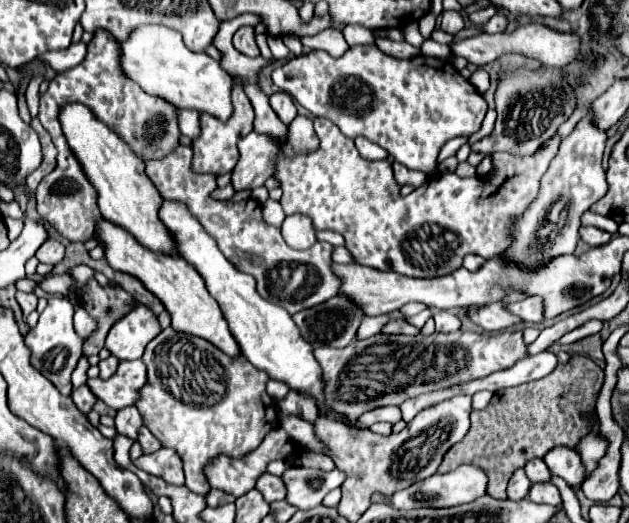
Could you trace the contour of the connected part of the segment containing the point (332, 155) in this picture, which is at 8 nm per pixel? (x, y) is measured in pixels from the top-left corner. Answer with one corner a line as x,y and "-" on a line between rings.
316,118
316,134
320,140
318,150
308,154
296,154
286,158
278,152
274,162
274,178
284,190
280,204
284,212
304,214
314,220
318,230
334,230
346,238
346,250
356,264
374,270
392,270
410,278
438,278
452,274
462,266
464,256
478,254
482,258
494,258
510,244
510,218
522,214
526,206
538,194
540,178
548,170
550,160
556,156
560,146
560,136
552,136
542,144
542,148
532,156
512,156
508,152
494,152
492,166
496,172
490,178
460,178
454,172
444,172
438,176
428,176
426,182
416,188
410,196
400,196
398,182
392,176
392,164
388,160
366,160
358,154
354,140
346,138
336,124
326,118

